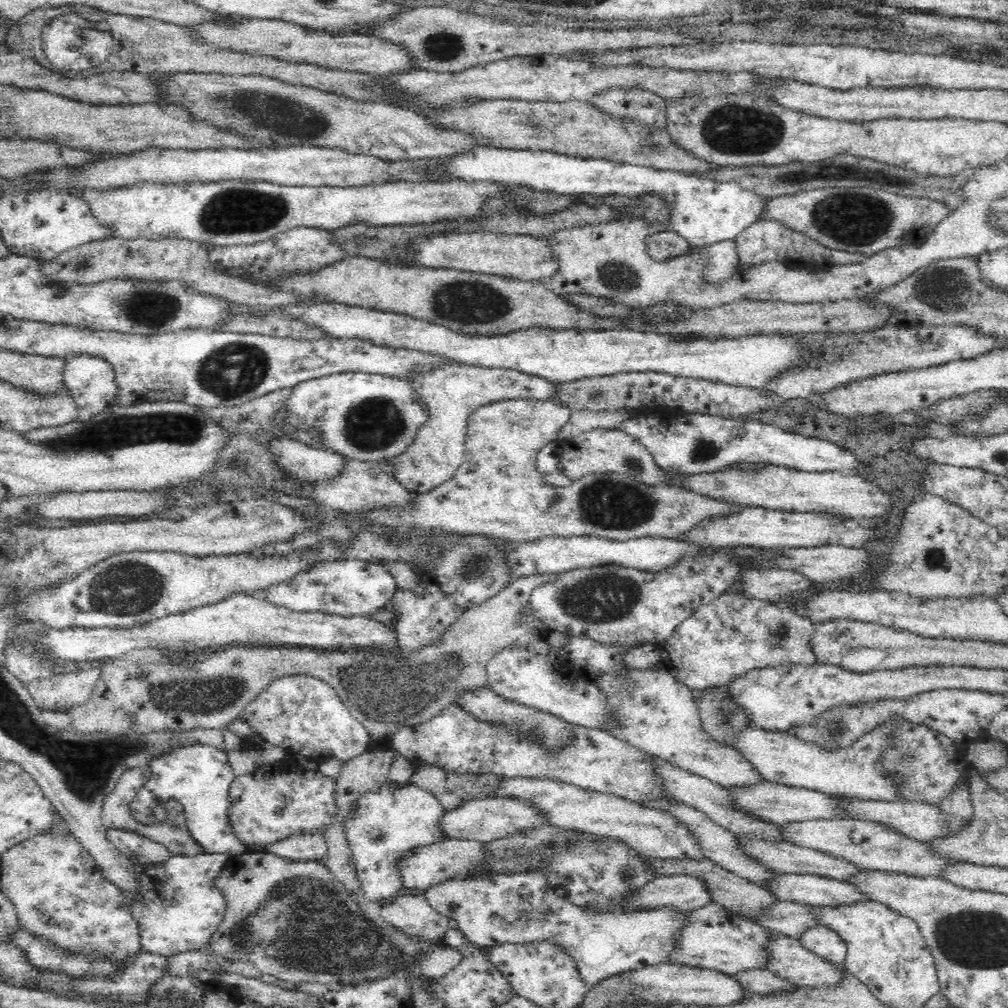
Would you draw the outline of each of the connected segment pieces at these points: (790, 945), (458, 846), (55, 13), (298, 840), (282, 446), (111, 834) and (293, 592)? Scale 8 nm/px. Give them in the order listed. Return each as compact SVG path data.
M783 935L771 936L764 968L794 986L829 986L843 978L839 965L819 958L798 939Z
M445 838L440 842L434 842L434 844L424 844L424 846L412 848L406 856L402 856L396 862L402 886L426 890L432 884L464 876L474 866L474 862L478 862L478 858L482 856L482 852L484 852L482 844L483 842L478 841Z
M66 6L66 8L46 8L38 9L30 12L19 20L20 24L8 33L4 42L13 47L13 50L20 54L36 58L42 66L52 68L52 64L47 62L42 51L42 43L40 36L42 36L42 28L50 22L56 20L60 16L75 13L75 6Z
M314 831L273 842L261 850L291 861L323 861L327 853L327 842L322 831Z
M274 439L270 449L278 457L278 465L299 482L334 479L343 472L346 462L336 452L310 447L296 439Z
M107 829L107 837L122 854L125 854L136 865L158 865L165 863L172 856L172 852L159 841L151 841L132 831Z
M328 562L318 564L306 574L298 574L290 582L270 586L265 590L267 601L296 612L327 612L328 614L368 616L378 612L393 599L398 590L394 575L386 566L373 562Z

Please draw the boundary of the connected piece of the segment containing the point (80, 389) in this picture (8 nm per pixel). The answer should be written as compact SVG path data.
M81 354L66 358L62 380L79 408L87 408L91 416L114 405L118 390L115 370L102 357Z

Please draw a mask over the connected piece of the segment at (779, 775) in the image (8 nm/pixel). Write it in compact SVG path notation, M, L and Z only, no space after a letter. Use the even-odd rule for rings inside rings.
M892 722L890 726L876 727L862 735L853 747L836 752L828 752L820 745L806 743L788 731L778 732L748 726L734 738L732 747L742 754L742 757L750 762L752 768L766 781L817 790L827 795L846 794L854 798L898 800L892 779L886 777L880 765L882 750L888 746L890 742L888 738L897 726L897 722Z

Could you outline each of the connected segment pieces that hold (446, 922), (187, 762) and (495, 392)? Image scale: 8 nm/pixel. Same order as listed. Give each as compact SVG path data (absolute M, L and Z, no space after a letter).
M395 895L394 900L384 906L381 911L381 918L385 923L394 925L405 934L410 936L418 936L420 939L432 944L444 943L446 932L450 929L450 920L436 912L430 907L430 903L423 895Z
M194 742L194 744L178 747L164 755L154 757L148 763L151 766L152 776L130 806L130 813L138 823L150 824L150 813L153 808L176 799L184 805L187 829L205 848L205 852L239 855L248 850L238 842L238 837L228 825L228 806L230 806L228 792L236 775L222 747Z
M463 363L441 366L410 381L422 397L429 421L422 430L418 430L414 444L392 462L393 477L414 494L437 488L460 470L466 452L467 421L475 410L504 399L550 400L556 390L553 382L520 371L482 368Z

